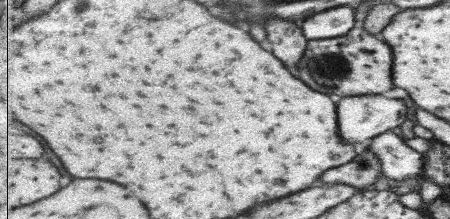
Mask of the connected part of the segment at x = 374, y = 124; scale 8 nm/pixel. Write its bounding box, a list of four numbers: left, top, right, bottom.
[339,94,409,143]

